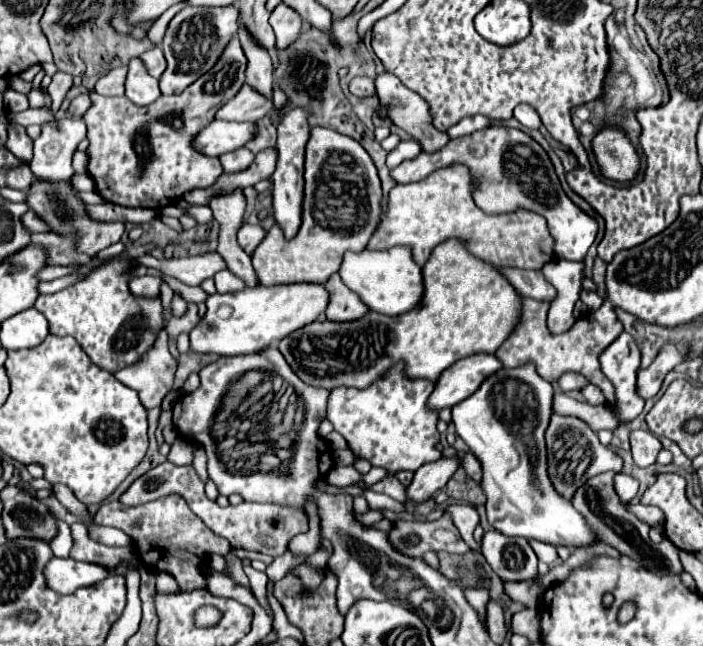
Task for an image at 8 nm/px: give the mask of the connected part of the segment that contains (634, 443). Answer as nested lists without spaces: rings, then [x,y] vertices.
[[[636,430],[630,434],[630,446],[632,446],[632,458],[634,464],[640,468],[652,466],[656,462],[658,452],[662,450],[662,442],[644,430]]]

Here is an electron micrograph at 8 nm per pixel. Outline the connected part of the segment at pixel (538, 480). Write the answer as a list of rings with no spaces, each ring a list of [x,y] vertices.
[[[526,362],[518,368],[500,368],[498,372],[490,374],[472,396],[468,396],[464,402],[452,408],[452,422],[456,426],[456,434],[466,442],[470,452],[482,464],[480,486],[486,496],[486,516],[488,522],[498,532],[506,536],[534,538],[552,546],[566,546],[566,548],[590,546],[592,542],[598,542],[598,536],[594,534],[586,518],[572,506],[572,502],[564,498],[560,492],[556,492],[546,472],[544,432],[552,416],[552,400],[554,400],[554,386],[536,372],[532,362]]]

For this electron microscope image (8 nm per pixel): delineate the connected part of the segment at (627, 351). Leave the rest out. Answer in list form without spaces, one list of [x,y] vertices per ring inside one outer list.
[[[622,332],[602,354],[600,368],[614,386],[616,402],[630,414],[614,414],[620,424],[626,424],[638,416],[644,408],[644,400],[636,394],[636,370],[640,366],[640,350],[634,338]]]

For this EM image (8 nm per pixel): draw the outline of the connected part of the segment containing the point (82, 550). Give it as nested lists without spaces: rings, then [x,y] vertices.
[[[82,522],[72,524],[70,530],[72,530],[72,538],[74,538],[70,558],[82,560],[82,562],[94,562],[94,564],[102,564],[102,566],[118,566],[122,560],[138,559],[133,544],[111,548],[90,540],[88,530]]]

